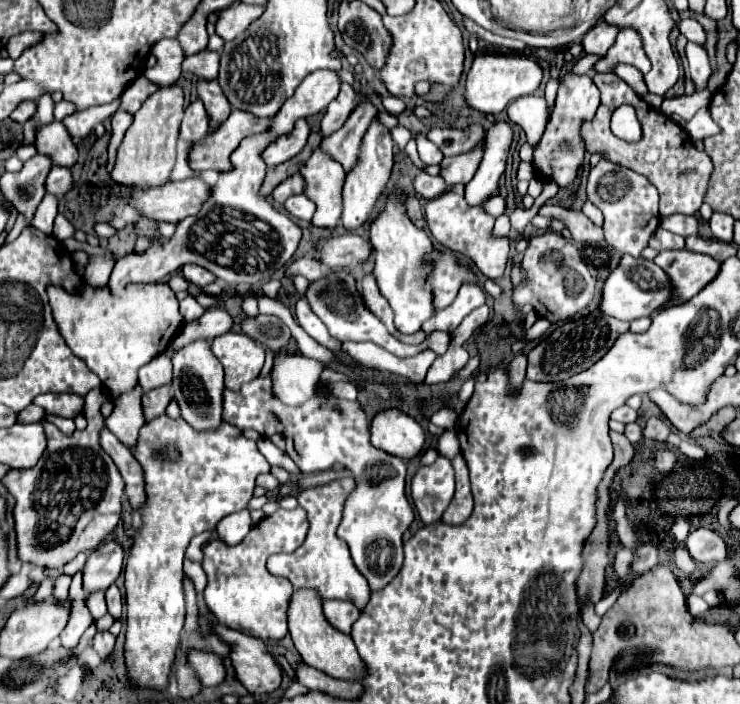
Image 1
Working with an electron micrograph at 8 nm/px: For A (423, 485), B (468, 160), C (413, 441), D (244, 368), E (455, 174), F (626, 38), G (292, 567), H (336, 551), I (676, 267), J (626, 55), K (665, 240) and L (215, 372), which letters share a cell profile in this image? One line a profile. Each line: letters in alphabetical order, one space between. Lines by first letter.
A
B E
C
D
F J
G H
I
K
L

